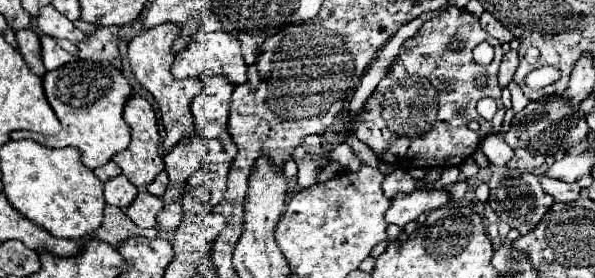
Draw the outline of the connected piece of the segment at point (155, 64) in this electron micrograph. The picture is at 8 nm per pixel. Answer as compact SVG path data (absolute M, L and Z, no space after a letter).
M162 23L162 25L156 25L152 29L140 31L128 43L128 59L130 59L130 67L136 75L136 81L154 95L154 99L160 107L160 113L162 113L162 123L164 123L164 131L166 131L166 137L164 137L164 143L162 143L164 153L172 151L172 147L182 137L186 137L188 133L194 131L194 117L190 113L190 99L196 93L200 93L200 89L202 89L200 79L196 79L196 77L192 77L192 79L174 79L172 73L170 73L170 65L174 61L172 43L178 35L180 35L178 25Z

